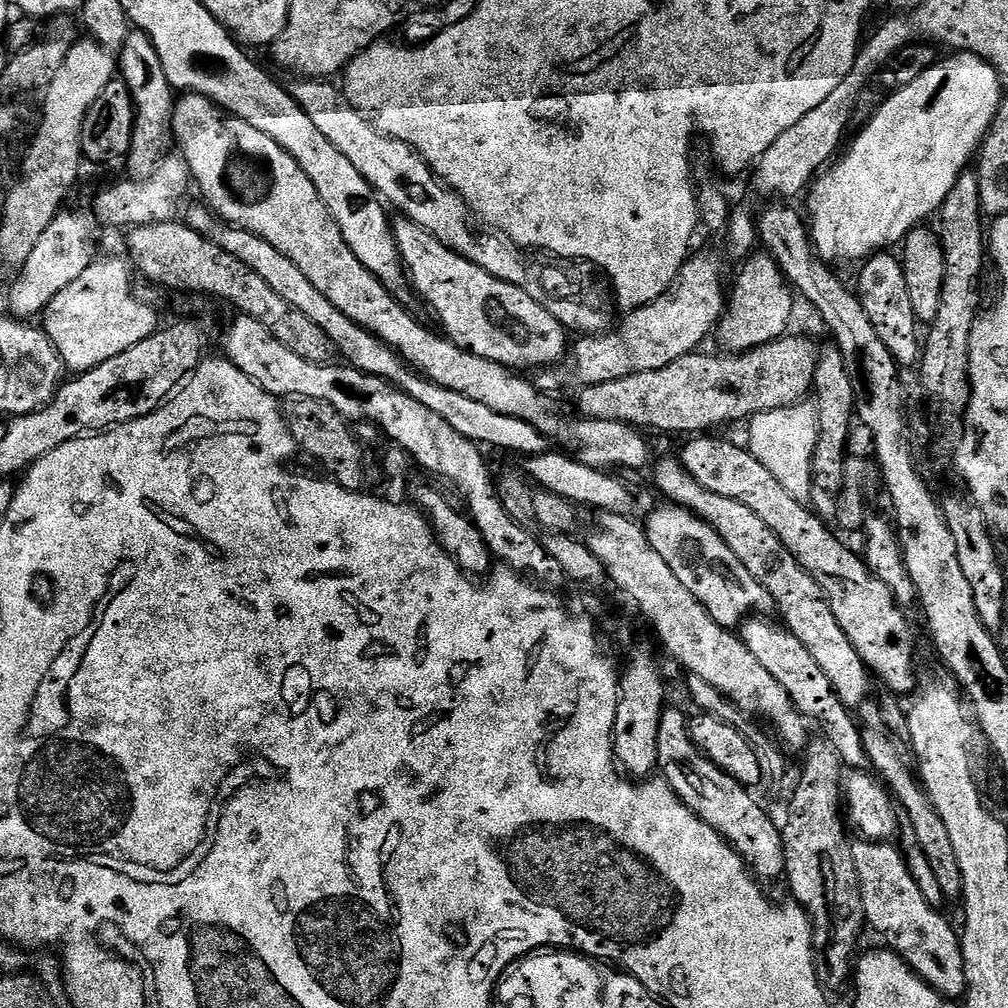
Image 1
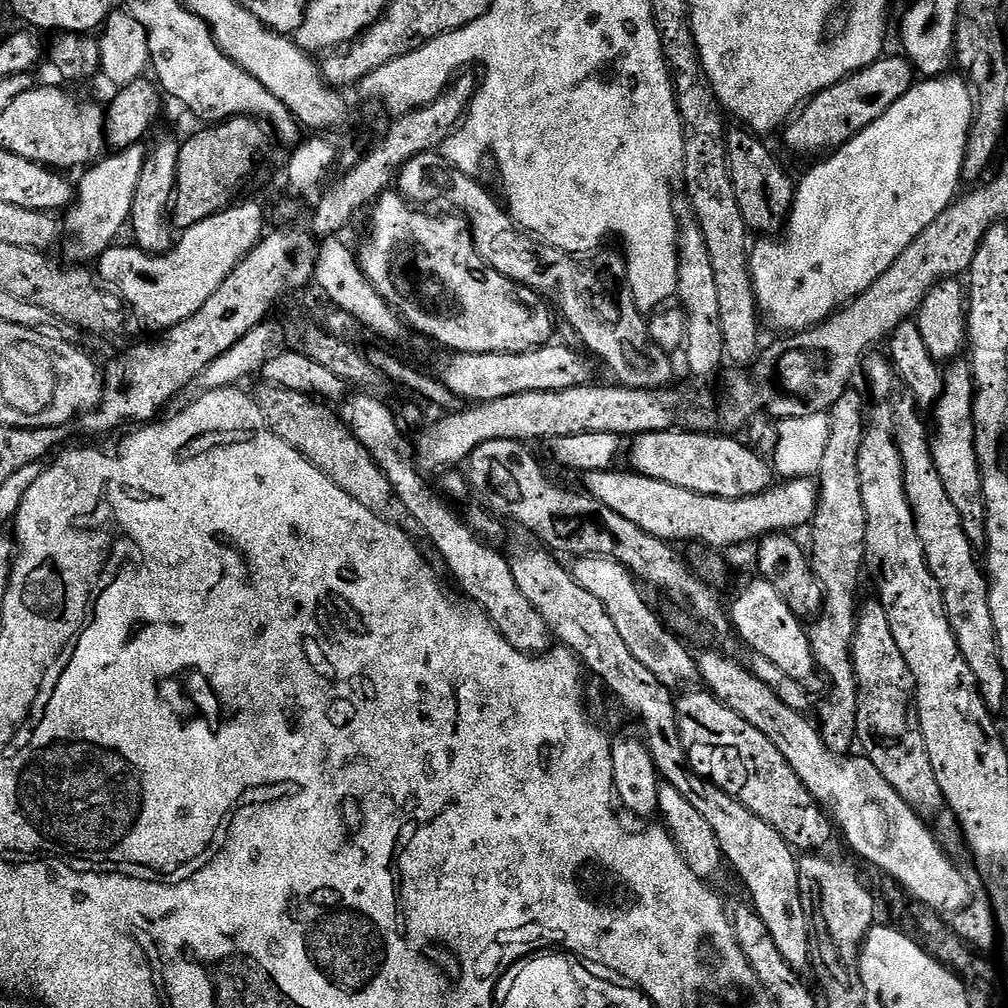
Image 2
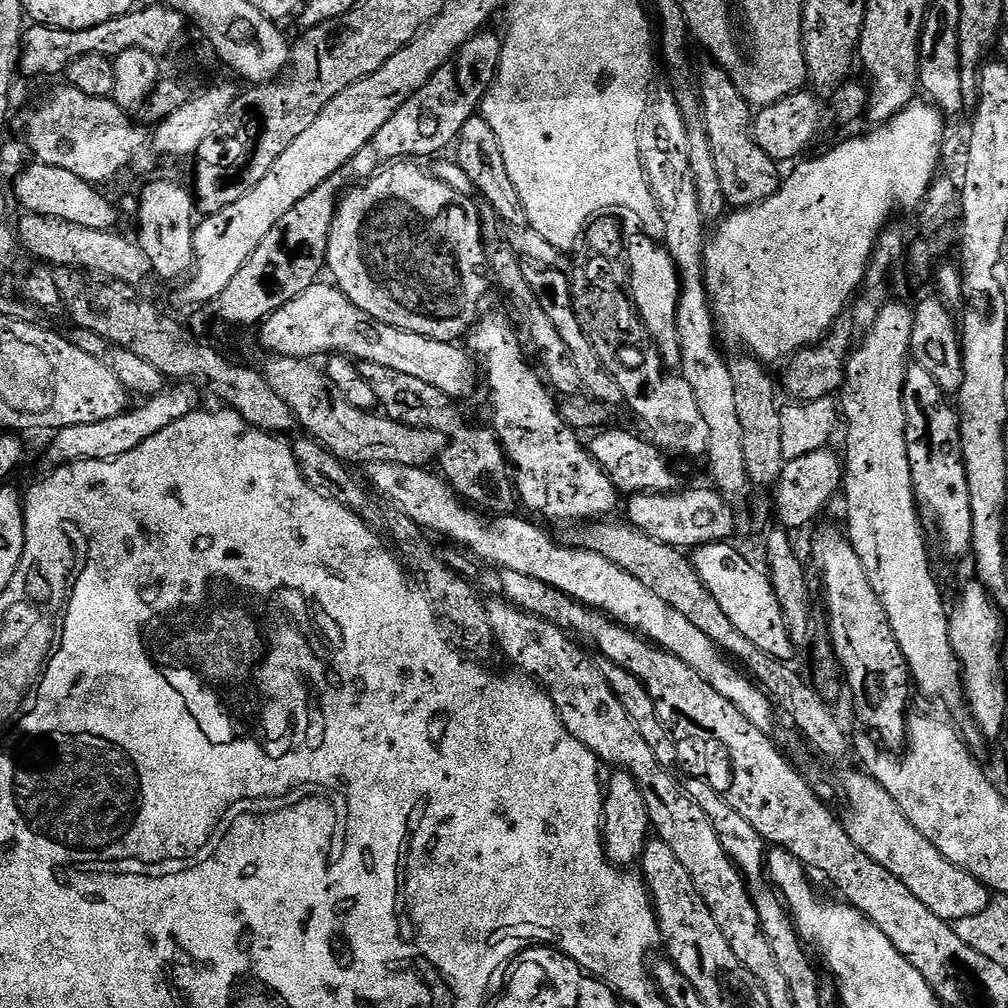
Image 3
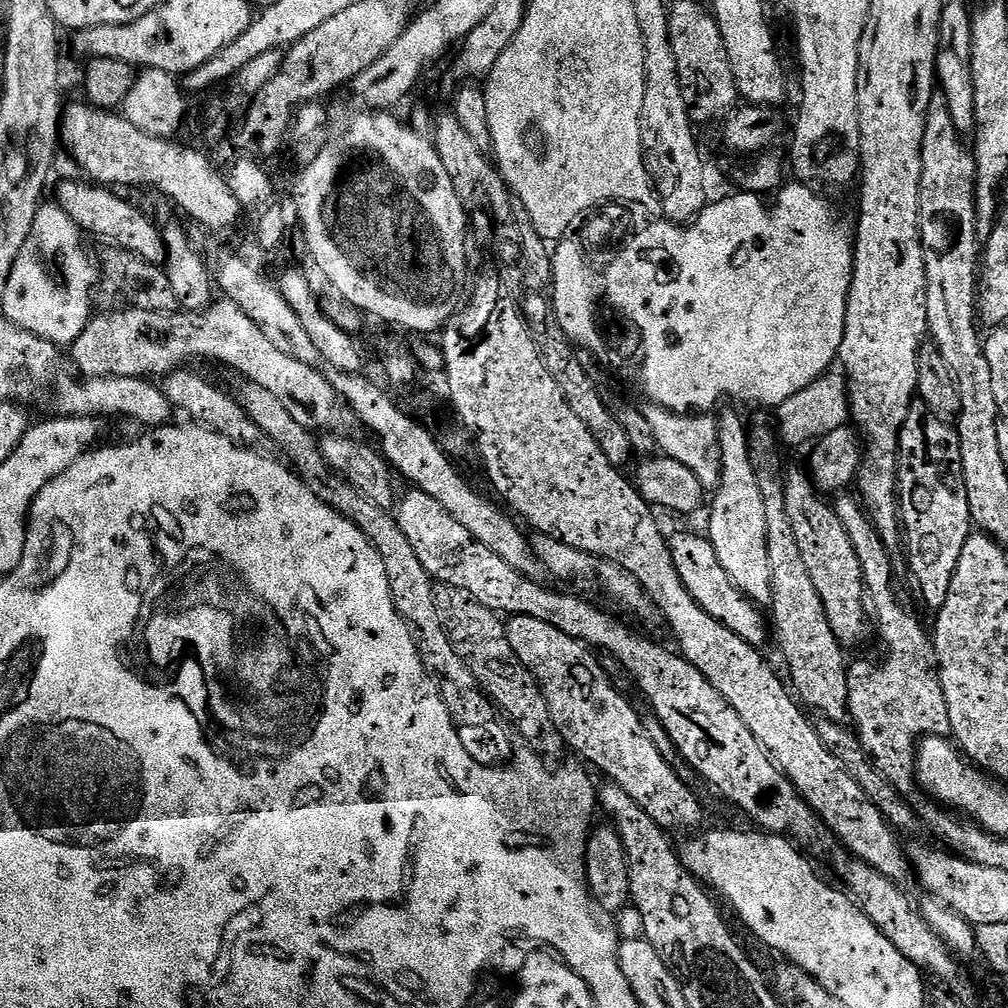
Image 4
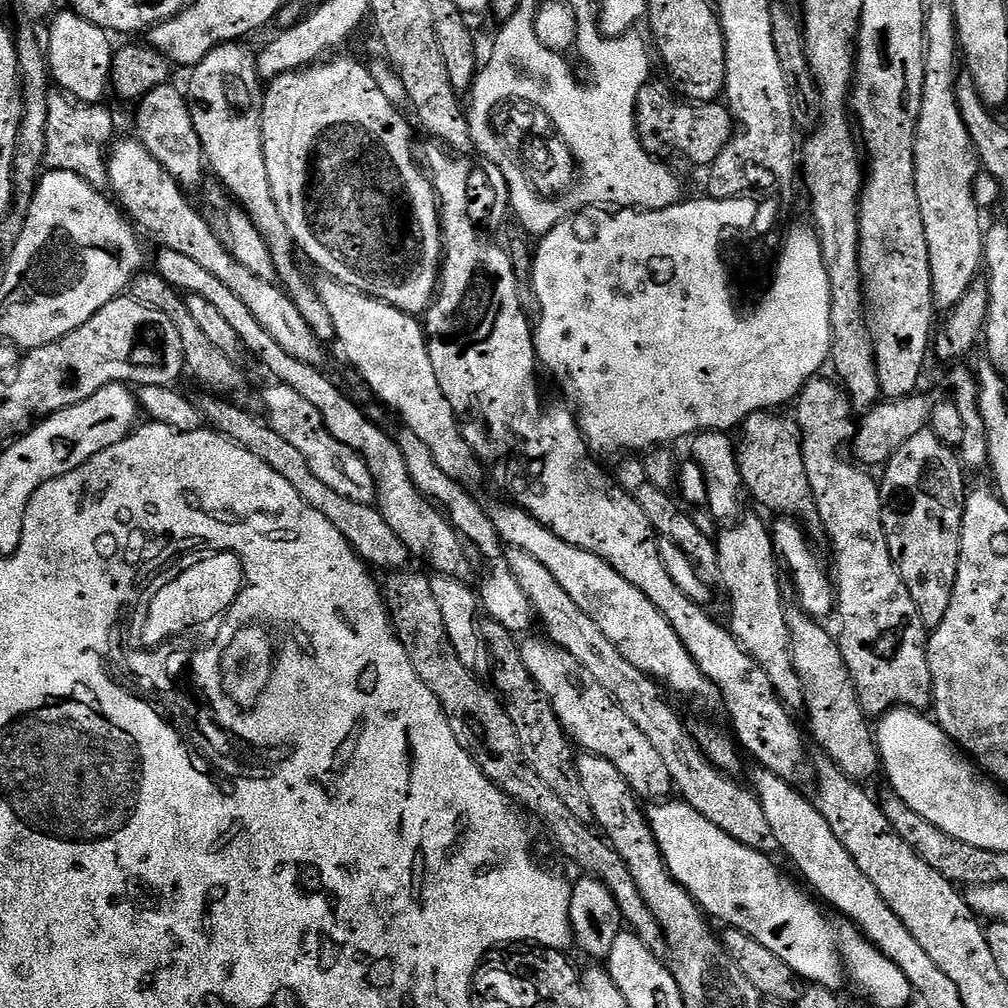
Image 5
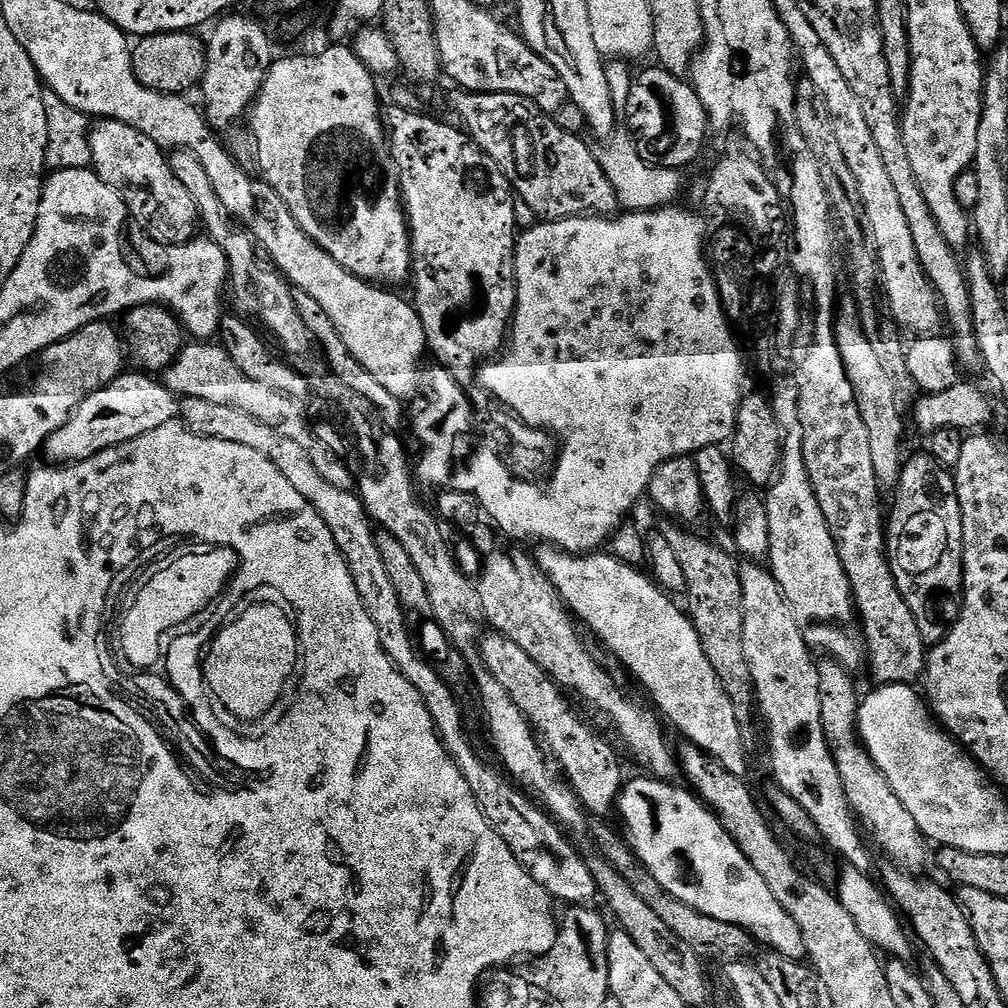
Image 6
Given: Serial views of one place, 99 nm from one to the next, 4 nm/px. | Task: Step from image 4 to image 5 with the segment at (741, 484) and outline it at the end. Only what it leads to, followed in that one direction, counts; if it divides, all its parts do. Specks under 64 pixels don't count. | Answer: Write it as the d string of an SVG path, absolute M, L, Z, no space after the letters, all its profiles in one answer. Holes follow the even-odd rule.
M747 516L735 526L725 527L724 533L716 540L720 559L718 578L724 582L724 588L732 599L730 631L754 657L758 666L766 670L770 682L774 682L774 690L779 694L780 701L789 709L800 710L804 707L804 687L792 661L788 613L784 592L780 589L782 568L778 563L776 546L772 542L769 525L764 525L756 516Z

